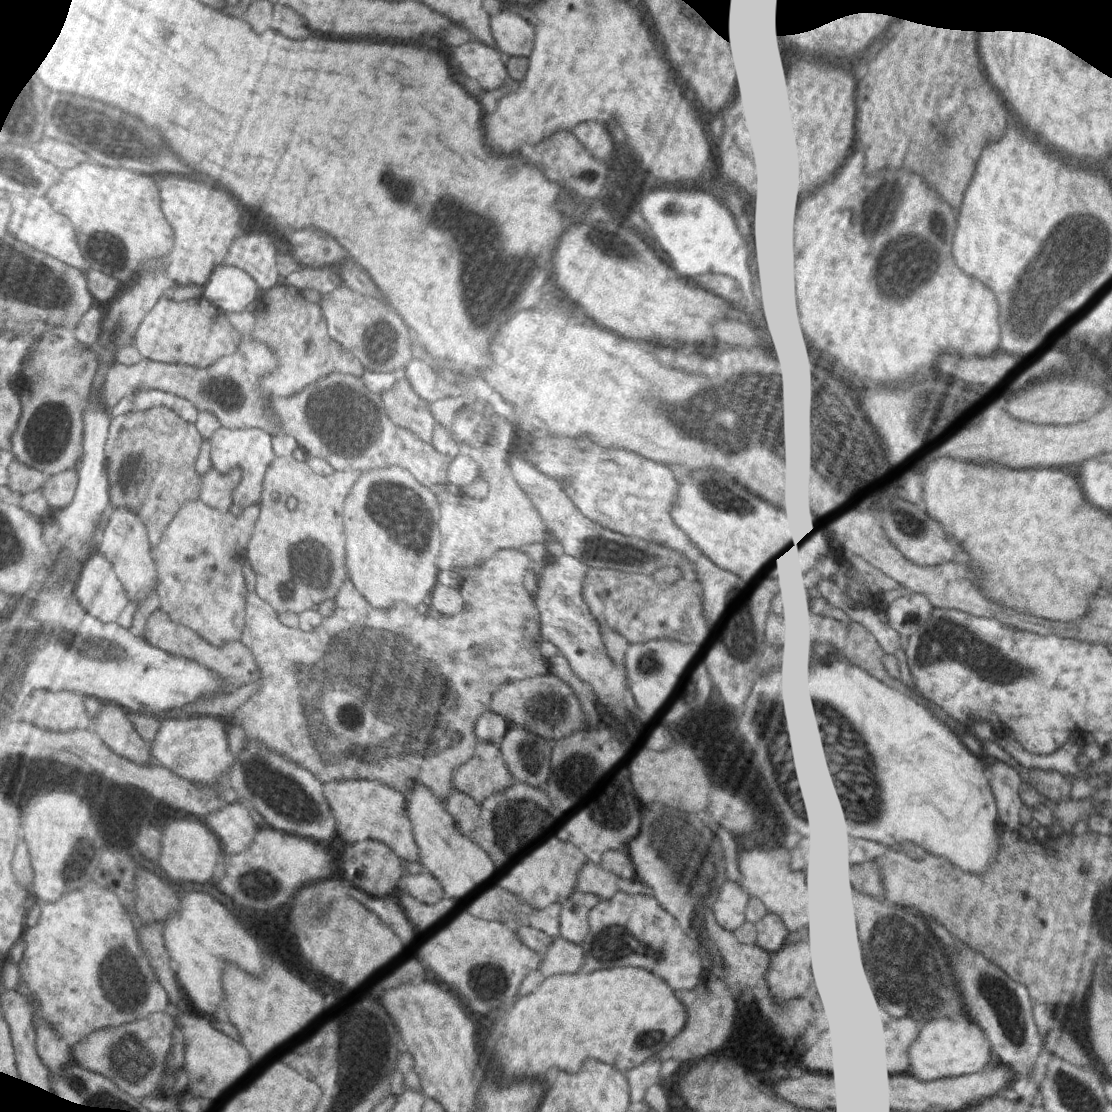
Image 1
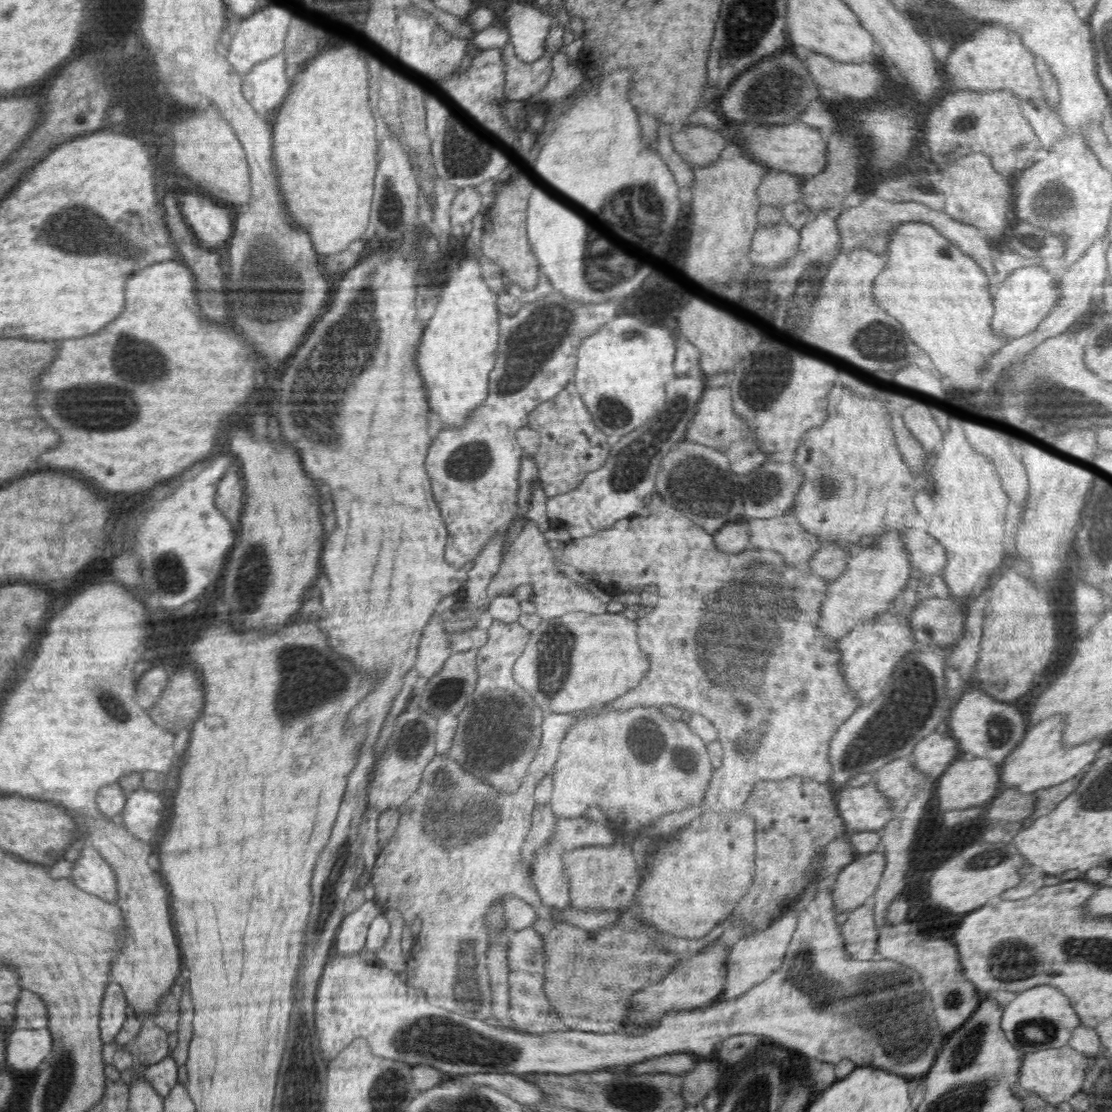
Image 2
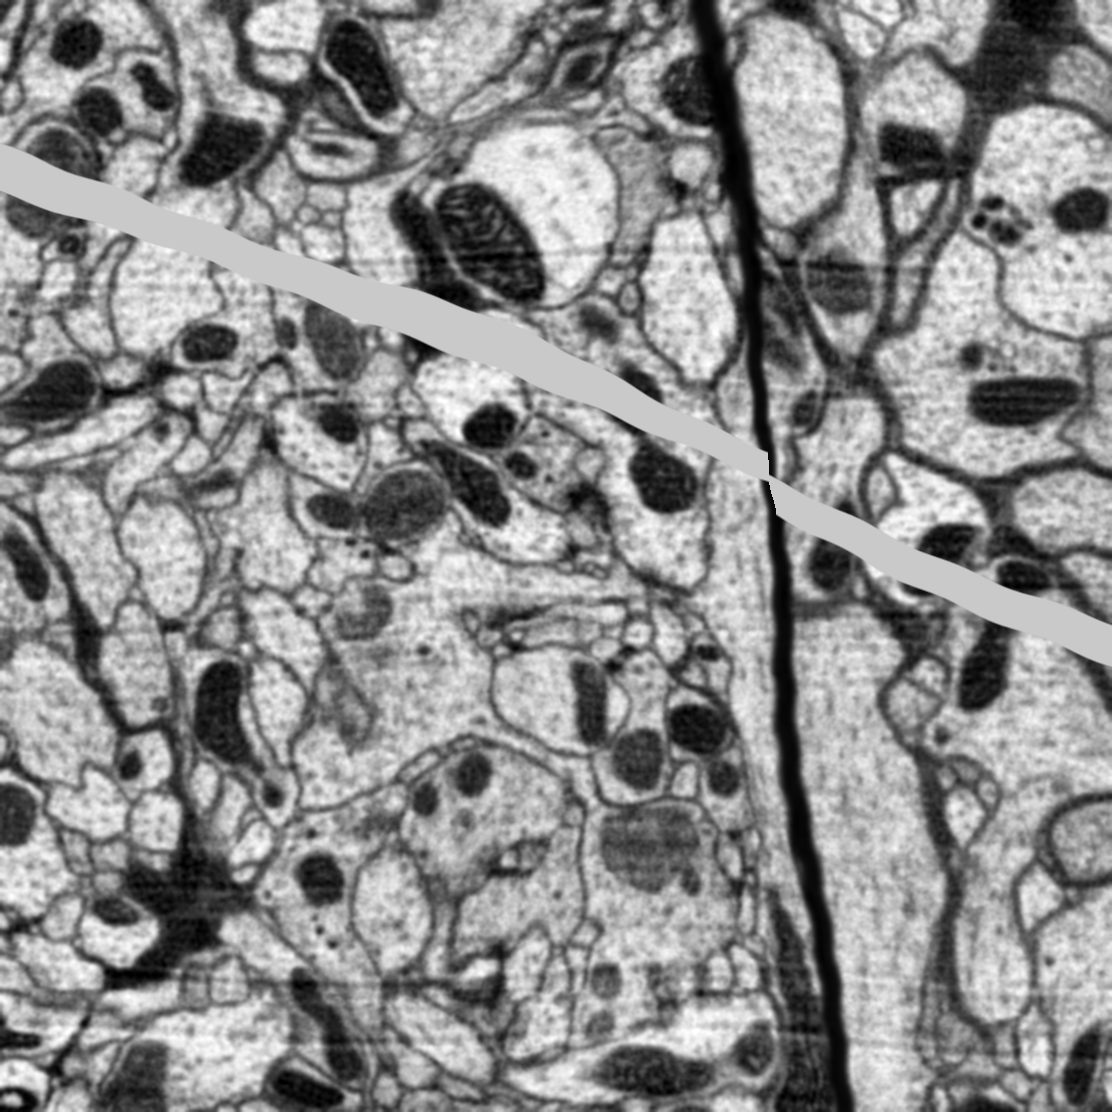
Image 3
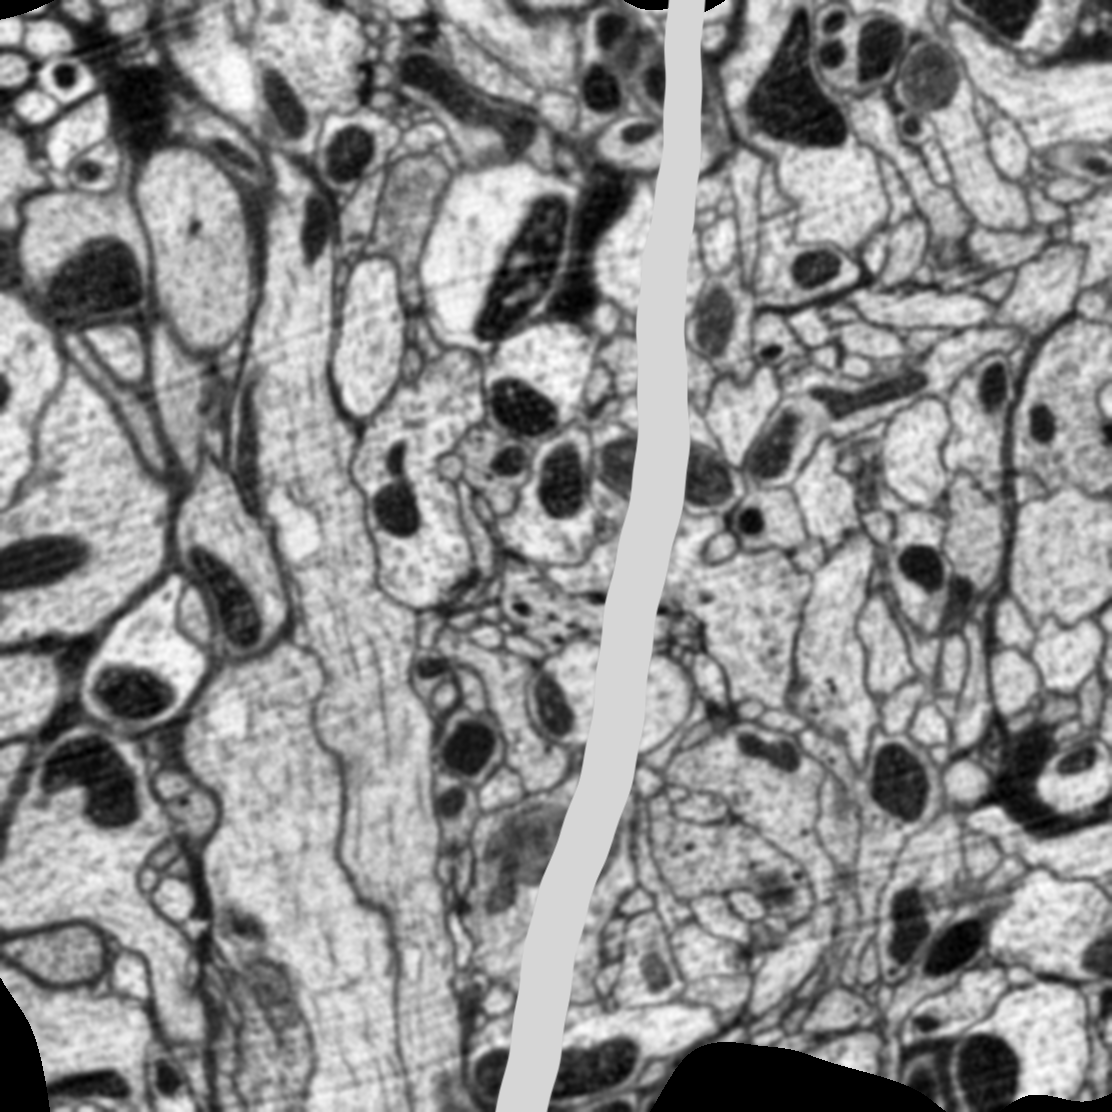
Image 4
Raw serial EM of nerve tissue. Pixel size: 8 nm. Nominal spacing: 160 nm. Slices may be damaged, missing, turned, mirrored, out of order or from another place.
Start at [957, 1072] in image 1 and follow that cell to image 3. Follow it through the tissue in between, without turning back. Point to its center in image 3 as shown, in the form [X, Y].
[295, 24]

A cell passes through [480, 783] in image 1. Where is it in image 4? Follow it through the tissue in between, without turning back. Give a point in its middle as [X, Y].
[773, 517]

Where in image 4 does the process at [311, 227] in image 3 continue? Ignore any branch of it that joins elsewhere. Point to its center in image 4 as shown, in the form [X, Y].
[719, 243]

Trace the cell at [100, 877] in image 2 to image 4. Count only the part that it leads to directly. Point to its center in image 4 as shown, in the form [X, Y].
[130, 979]

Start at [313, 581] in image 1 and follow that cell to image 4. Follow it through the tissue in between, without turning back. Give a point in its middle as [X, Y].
[768, 783]

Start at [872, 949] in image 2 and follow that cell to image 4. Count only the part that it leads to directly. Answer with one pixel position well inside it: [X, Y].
[983, 856]

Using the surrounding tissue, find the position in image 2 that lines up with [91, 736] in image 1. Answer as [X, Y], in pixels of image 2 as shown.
[883, 885]

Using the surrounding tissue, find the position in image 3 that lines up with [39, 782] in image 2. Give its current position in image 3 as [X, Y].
[1058, 775]

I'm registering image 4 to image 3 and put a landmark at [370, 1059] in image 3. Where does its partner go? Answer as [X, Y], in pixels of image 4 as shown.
[875, 941]

